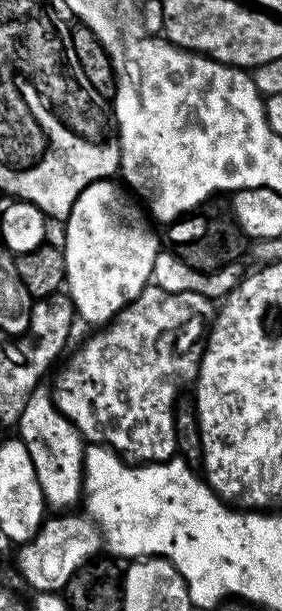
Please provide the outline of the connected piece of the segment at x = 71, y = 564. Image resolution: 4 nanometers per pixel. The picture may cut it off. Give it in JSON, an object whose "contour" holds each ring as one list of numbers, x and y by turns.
{"contour":[[74,512,63,516,52,516,40,526,36,537,23,543,16,554,16,566,20,574,33,586,36,592,60,592,68,581,79,571,85,569,87,558,92,558,102,550,102,534,95,522,87,517,79,518]]}

